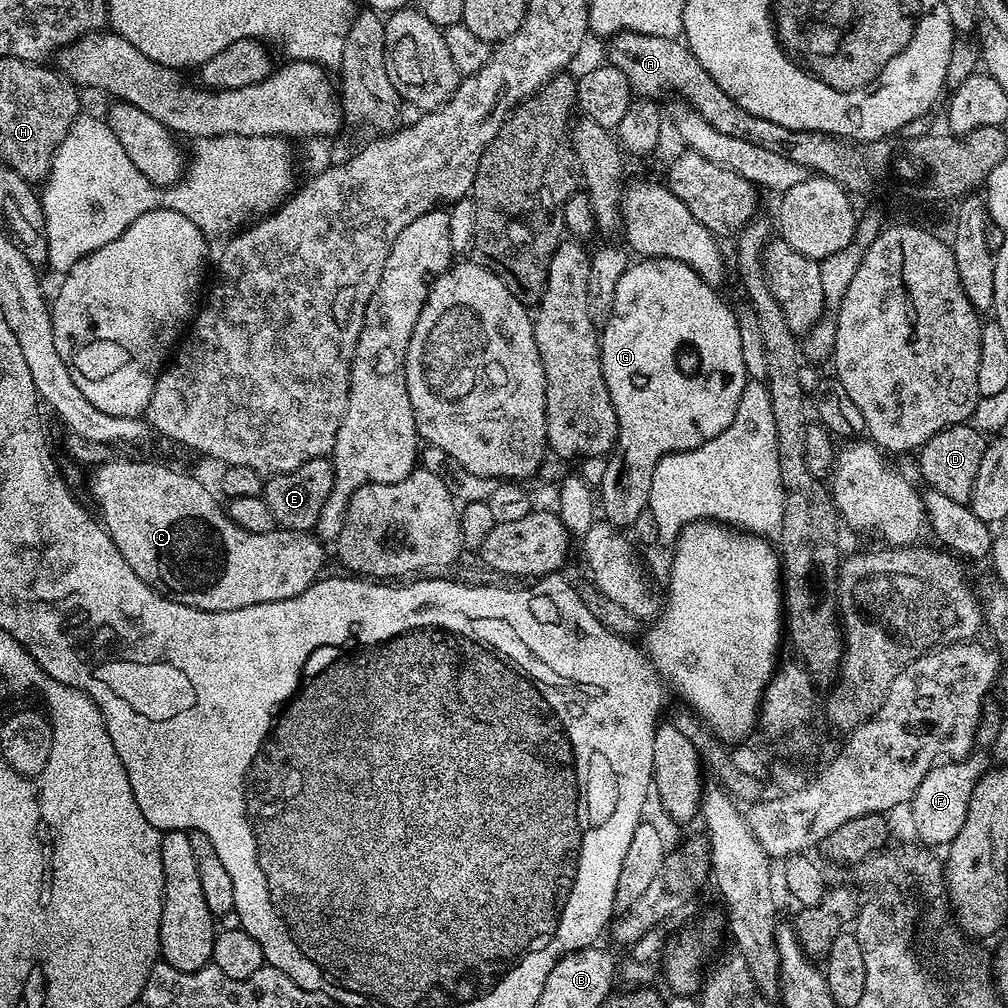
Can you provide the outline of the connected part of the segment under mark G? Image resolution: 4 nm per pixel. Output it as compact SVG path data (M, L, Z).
M670 258L637 259L618 278L614 310L599 333L602 374L614 406L618 432L616 447L607 457L608 465L600 476L598 504L601 509L604 507L603 519L616 529L631 529L638 514L647 509L650 482L660 459L671 452L702 446L702 442L710 442L710 438L722 434L734 422L742 390L750 377L742 362L737 313L728 309L720 294L690 266Z

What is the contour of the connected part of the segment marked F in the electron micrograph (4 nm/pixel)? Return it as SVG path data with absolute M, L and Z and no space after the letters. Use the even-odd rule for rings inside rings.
M972 754L966 760L954 760L950 764L938 764L922 778L922 786L910 801L912 808L912 828L921 836L923 843L928 846L940 844L947 846L962 830L962 822L966 822L966 806L970 806L970 794L974 794L974 786L978 778L989 767L987 755Z

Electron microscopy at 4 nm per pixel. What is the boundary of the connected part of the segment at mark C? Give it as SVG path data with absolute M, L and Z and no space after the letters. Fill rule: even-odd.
M113 458L95 465L93 472L96 473L92 476L92 496L100 507L99 515L114 546L118 546L122 558L130 562L130 570L142 582L179 604L207 612L229 612L289 600L315 584L326 564L325 545L315 535L287 530L250 534L250 530L242 530L242 526L228 517L225 505L216 501L215 491L212 493L202 481L164 464Z

